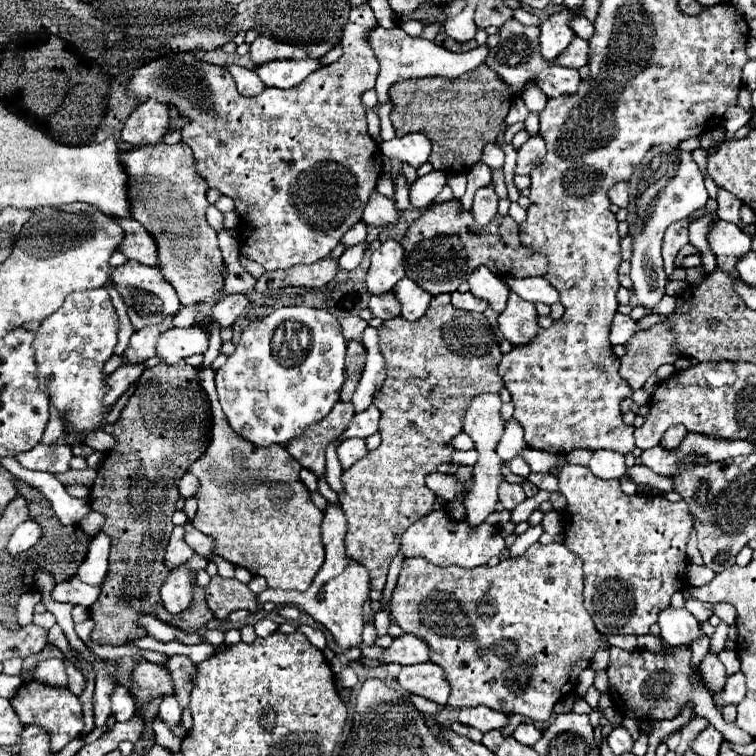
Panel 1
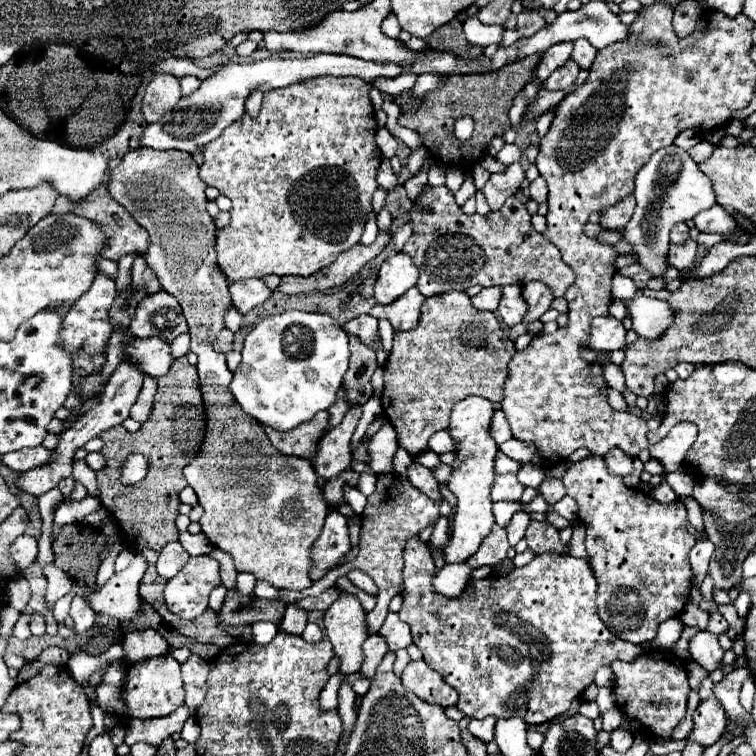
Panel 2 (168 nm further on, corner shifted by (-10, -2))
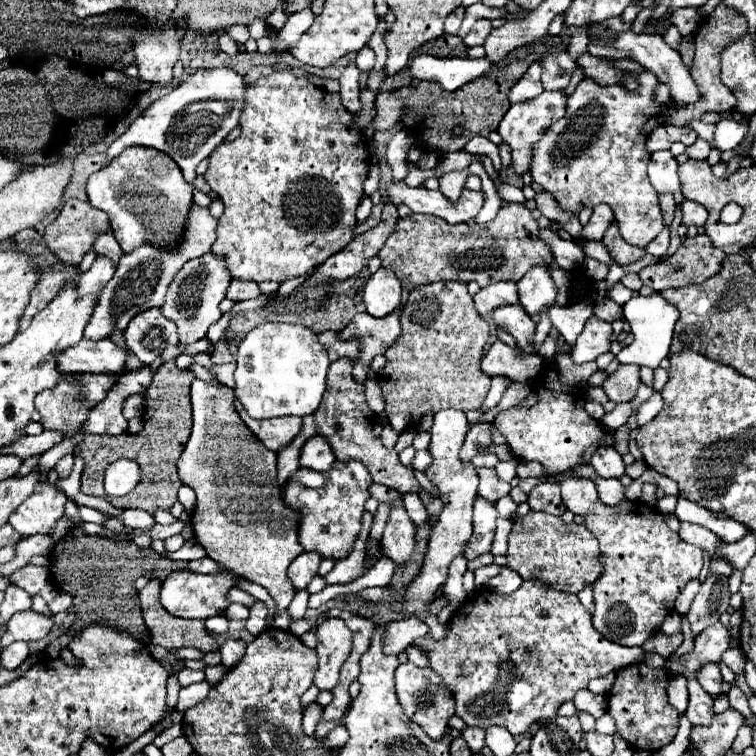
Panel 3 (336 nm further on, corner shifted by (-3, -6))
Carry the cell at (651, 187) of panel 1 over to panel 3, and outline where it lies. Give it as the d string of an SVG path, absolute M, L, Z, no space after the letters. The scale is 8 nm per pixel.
M655 151L651 155L649 181L657 195L675 195L681 191L681 181L677 177L677 161L671 151Z

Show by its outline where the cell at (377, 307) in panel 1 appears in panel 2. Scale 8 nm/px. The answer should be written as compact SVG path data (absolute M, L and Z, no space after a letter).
M386 319L380 321L380 337L382 337L382 347L384 347L386 351L390 351L390 349L392 349L394 331L392 331L392 327L388 327L388 321L386 321Z

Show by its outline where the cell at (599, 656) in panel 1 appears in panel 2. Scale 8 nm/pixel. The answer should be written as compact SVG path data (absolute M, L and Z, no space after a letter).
M610 667L598 669L594 683L596 683L598 687L612 687L612 683L614 683L614 673L612 673L612 669L610 669Z

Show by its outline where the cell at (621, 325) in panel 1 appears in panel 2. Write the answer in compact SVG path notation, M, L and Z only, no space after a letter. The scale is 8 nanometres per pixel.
M596 317L592 321L590 327L590 341L588 347L592 351L616 351L616 349L624 349L624 337L626 337L626 329L622 325L622 321L614 319L614 317Z

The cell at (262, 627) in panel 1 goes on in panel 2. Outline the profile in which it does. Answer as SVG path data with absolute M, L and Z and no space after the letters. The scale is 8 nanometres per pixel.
M288 605L280 629L286 631L286 633L302 635L302 633L304 633L304 627L306 627L306 623L308 623L306 615L308 615L308 613L306 613L302 607L298 607L298 605Z

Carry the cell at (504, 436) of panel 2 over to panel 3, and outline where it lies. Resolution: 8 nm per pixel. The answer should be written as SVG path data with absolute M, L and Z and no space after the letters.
M475 423L469 429L465 443L463 443L463 449L461 449L461 461L463 463L469 463L479 453L479 449L485 449L493 443L491 427L493 427L493 423Z

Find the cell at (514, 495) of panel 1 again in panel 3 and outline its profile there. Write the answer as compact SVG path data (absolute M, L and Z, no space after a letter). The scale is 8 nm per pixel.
M477 469L479 473L479 497L483 497L489 503L497 503L501 497L511 493L511 485L497 477L495 469Z

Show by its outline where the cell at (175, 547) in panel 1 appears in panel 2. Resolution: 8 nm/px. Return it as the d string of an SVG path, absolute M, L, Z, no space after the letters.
M178 541L166 543L164 549L160 551L158 561L156 561L158 575L164 579L172 579L180 571L180 567L184 565L186 557L190 557L190 555L184 551L184 547Z

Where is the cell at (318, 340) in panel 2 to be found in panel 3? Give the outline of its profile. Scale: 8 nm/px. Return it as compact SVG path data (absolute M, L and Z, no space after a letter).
M263 323L251 329L239 345L235 369L235 395L253 419L275 419L287 415L305 417L313 413L321 403L321 397L327 387L327 369L327 349L319 343L319 335L309 331L309 327L291 323Z

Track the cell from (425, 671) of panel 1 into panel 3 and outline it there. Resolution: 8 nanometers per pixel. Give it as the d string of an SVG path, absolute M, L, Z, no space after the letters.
M413 663L399 665L395 671L395 685L397 685L397 697L403 707L403 711L419 723L425 733L433 739L441 739L447 731L447 719L455 715L455 701L451 691L441 683L441 677L431 669L419 669Z

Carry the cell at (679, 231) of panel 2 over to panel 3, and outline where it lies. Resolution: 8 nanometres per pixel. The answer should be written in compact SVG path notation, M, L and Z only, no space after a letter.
M659 195L659 203L661 203L663 223L665 223L665 227L667 227L667 229L671 229L671 223L673 223L673 211L675 211L673 195Z

